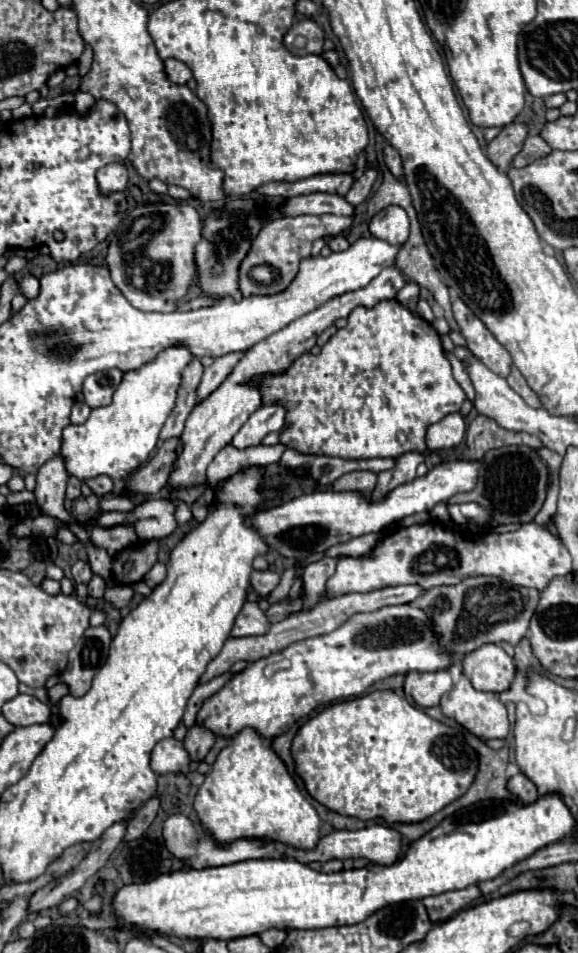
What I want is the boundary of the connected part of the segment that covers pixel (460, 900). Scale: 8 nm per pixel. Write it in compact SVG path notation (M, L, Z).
M468 886L462 890L452 890L452 892L444 892L438 896L428 896L422 900L422 904L426 906L430 920L436 924L436 922L442 922L442 920L448 920L450 916L454 916L454 912L466 908L478 896L480 896L478 886Z

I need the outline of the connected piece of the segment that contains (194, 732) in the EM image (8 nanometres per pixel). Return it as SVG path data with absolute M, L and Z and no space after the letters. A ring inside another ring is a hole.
M194 724L192 728L188 728L186 738L184 738L184 748L188 750L192 760L204 760L204 756L208 754L208 750L214 746L216 742L216 734L210 732L206 726L202 724Z

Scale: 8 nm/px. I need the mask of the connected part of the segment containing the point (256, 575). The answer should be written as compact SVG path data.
M266 570L266 572L252 572L252 588L260 594L260 596L268 596L280 582L280 574Z

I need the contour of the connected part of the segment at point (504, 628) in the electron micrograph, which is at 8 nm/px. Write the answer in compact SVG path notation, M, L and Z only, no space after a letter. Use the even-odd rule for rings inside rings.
M476 576L466 578L456 586L430 588L424 596L416 598L410 604L428 612L428 616L434 620L436 632L442 636L440 644L446 650L464 656L484 644L498 644L502 640L516 646L520 638L528 634L538 596L540 592L536 588L514 586L494 576Z

